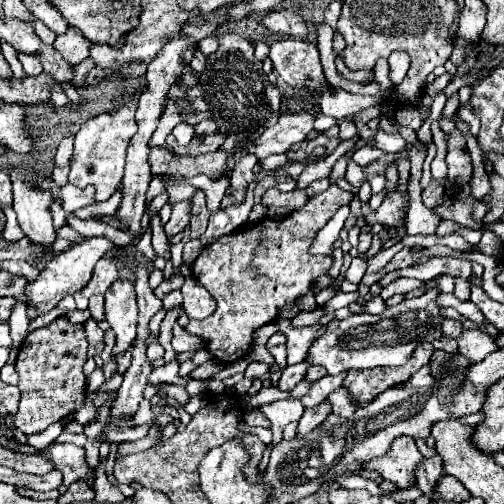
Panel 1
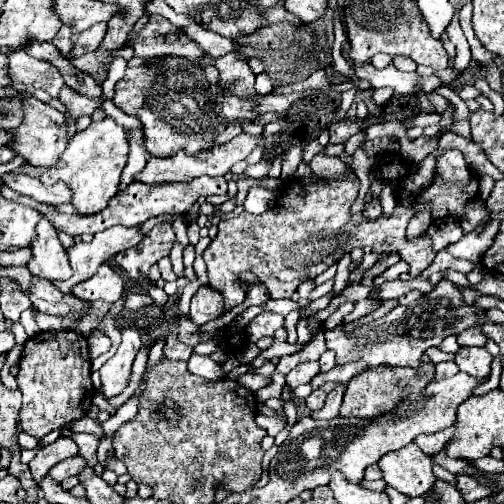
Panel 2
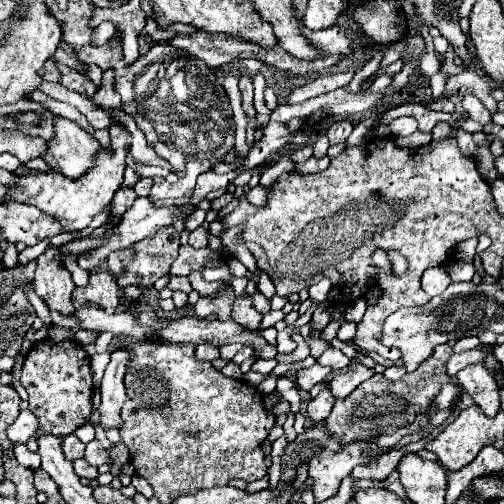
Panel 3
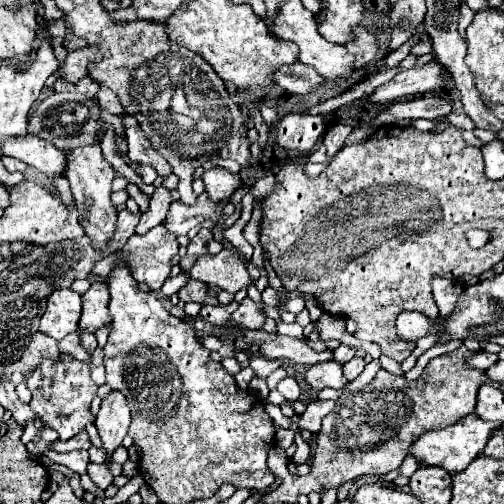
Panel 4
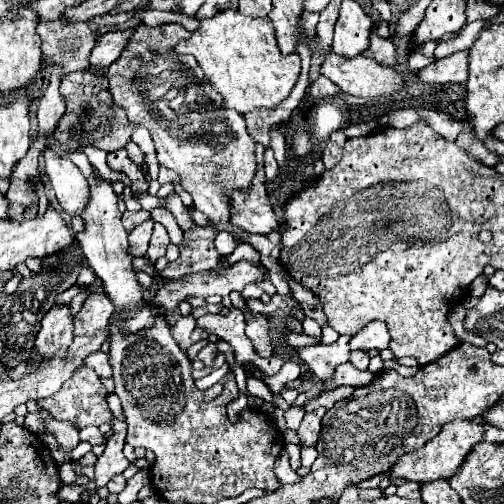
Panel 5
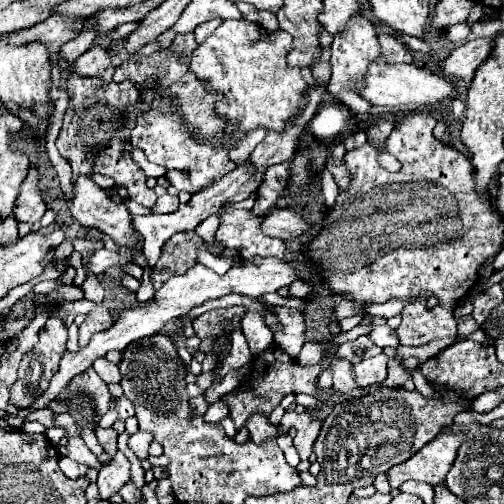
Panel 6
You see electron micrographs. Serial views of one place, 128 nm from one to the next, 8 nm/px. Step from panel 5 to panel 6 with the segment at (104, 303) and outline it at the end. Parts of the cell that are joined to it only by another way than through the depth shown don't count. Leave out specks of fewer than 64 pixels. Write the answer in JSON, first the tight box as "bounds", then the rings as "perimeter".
{"bounds":[80,304,112,346],"perimeter":[[[94,304],[94,308],[88,312],[86,320],[80,326],[80,346],[88,344],[90,336],[98,330],[106,330],[112,326],[112,314],[104,304]]]}

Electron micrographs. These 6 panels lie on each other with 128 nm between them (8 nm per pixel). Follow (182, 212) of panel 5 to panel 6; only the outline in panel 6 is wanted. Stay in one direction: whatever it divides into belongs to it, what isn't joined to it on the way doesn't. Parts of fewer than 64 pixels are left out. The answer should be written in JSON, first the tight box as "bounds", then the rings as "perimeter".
{"bounds":[152,194,178,214],"perimeter":[[[164,194],[156,200],[156,204],[152,206],[152,212],[154,214],[166,214],[166,212],[176,212],[178,210],[178,198],[176,196],[170,196],[170,194]]]}

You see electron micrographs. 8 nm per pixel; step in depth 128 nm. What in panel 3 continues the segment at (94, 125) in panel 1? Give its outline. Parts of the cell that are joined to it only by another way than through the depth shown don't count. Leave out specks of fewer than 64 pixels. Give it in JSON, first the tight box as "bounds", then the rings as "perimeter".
{"bounds":[6,124,132,228],"perimeter":[[[110,124],[110,148],[98,148],[94,160],[94,166],[80,176],[80,180],[68,180],[68,176],[60,176],[60,172],[40,172],[36,176],[22,176],[18,182],[18,188],[10,188],[6,200],[16,202],[28,202],[40,208],[42,212],[60,218],[66,228],[86,228],[96,214],[104,210],[104,206],[110,204],[114,192],[122,186],[122,174],[126,168],[126,156],[128,148],[132,144],[130,132],[122,124]]]}

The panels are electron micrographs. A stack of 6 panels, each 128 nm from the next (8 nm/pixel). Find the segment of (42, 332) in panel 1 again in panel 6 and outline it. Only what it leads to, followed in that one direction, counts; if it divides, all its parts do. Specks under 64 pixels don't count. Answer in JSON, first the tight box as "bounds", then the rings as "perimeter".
{"bounds":[56,368,134,422],"perimeter":[[[88,368],[88,372],[82,372],[80,376],[72,378],[68,388],[58,394],[56,402],[68,406],[74,396],[84,394],[90,400],[92,412],[94,412],[94,422],[98,422],[110,408],[118,408],[118,418],[126,420],[128,416],[134,416],[134,406],[126,398],[114,398],[108,392],[106,382],[96,374],[94,368]]]}

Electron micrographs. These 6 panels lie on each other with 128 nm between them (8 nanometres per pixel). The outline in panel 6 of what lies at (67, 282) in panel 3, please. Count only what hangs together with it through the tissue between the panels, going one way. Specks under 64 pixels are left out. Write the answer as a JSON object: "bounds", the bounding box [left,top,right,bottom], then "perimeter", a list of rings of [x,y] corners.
{"bounds":[10,316,66,406],"perimeter":[[[50,316],[38,334],[38,344],[20,362],[18,380],[14,382],[14,400],[10,400],[14,406],[28,404],[48,388],[66,350],[66,338],[64,320]]]}

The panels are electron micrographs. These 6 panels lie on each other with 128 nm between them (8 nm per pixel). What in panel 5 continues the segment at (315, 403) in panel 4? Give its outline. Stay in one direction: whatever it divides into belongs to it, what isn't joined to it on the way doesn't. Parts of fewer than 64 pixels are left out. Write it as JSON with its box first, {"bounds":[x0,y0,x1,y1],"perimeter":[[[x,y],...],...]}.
{"bounds":[298,408,326,446],"perimeter":[[[316,408],[312,412],[306,412],[300,428],[298,428],[298,436],[300,436],[300,446],[312,446],[318,436],[320,436],[320,420],[326,414],[326,408]]]}

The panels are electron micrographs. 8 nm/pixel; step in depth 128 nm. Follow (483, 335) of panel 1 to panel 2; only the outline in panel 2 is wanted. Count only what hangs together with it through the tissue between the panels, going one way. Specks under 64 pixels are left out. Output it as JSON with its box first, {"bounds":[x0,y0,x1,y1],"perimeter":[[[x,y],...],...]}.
{"bounds":[454,346,492,382],"perimeter":[[[470,346],[470,348],[460,348],[456,352],[454,362],[462,372],[468,372],[470,376],[476,376],[480,382],[484,382],[490,374],[490,362],[492,354],[484,346]]]}

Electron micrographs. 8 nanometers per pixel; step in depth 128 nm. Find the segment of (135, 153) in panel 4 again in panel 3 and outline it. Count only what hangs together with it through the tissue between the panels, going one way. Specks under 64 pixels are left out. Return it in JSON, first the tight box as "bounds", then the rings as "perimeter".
{"bounds":[94,70,120,110],"perimeter":[[[104,70],[102,80],[100,80],[100,88],[94,94],[94,100],[98,100],[98,104],[102,104],[102,110],[112,110],[112,108],[120,106],[120,94],[114,92],[112,80],[114,80],[112,70]]]}

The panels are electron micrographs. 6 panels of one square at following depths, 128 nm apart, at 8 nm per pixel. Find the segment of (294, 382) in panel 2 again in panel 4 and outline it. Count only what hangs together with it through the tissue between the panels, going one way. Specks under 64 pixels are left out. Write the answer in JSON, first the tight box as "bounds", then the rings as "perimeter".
{"bounds":[304,362,346,390],"perimeter":[[[322,362],[316,364],[312,368],[308,368],[304,380],[314,388],[314,390],[322,390],[326,386],[330,388],[342,388],[346,382],[344,374],[342,374],[342,366],[338,362]]]}

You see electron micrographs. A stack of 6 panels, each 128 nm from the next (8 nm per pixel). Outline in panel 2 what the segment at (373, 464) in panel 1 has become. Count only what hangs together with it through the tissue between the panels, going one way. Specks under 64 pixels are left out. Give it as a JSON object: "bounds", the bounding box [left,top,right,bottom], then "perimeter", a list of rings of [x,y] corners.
{"bounds":[378,442,436,498],"perimeter":[[[414,442],[394,454],[382,456],[378,462],[382,478],[388,486],[396,488],[410,498],[430,492],[436,476],[432,474],[432,460]]]}

